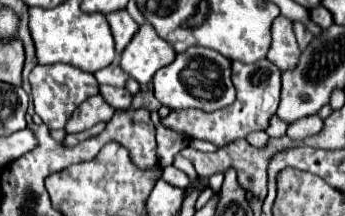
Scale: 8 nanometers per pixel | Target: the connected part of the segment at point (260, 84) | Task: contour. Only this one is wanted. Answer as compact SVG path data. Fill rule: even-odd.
M267 59L245 65L241 61L233 61L233 85L237 89L237 99L231 107L225 107L223 111L213 111L213 113L203 113L203 111L171 111L165 119L163 125L191 137L191 139L205 139L217 145L219 149L233 143L235 139L247 137L251 131L265 131L269 125L269 117L277 111L279 107L279 91L281 91L281 71L269 63Z

